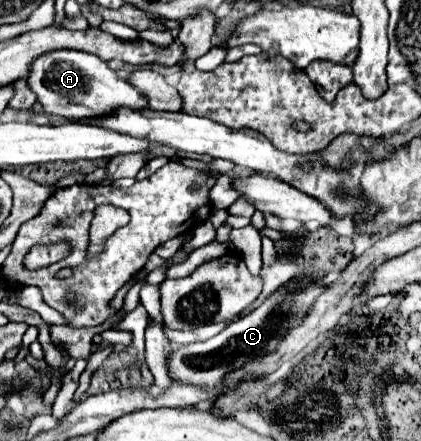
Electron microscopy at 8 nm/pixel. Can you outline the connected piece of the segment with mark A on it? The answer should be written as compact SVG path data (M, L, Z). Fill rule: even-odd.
M55 50L37 56L37 60L31 62L27 84L37 94L37 100L47 114L75 122L109 114L117 106L129 106L135 110L147 106L147 98L141 92L131 88L127 80L119 78L101 58L87 52Z

